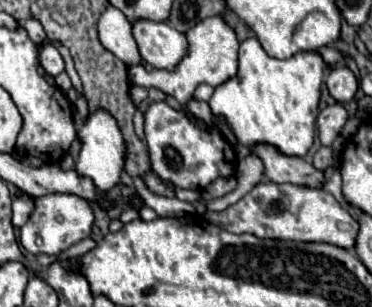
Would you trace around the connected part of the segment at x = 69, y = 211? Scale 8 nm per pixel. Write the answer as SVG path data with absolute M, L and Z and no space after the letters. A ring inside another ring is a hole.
M48 194L34 198L36 210L30 220L20 228L20 242L32 254L60 254L72 244L88 238L92 234L94 212L92 206L72 194Z

